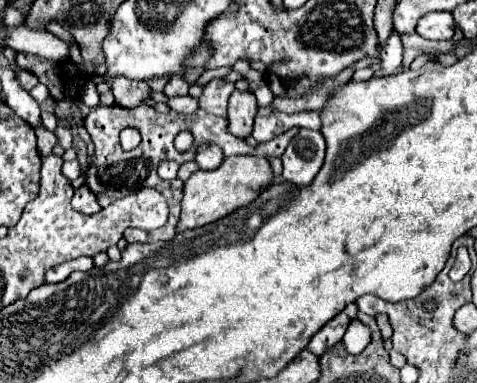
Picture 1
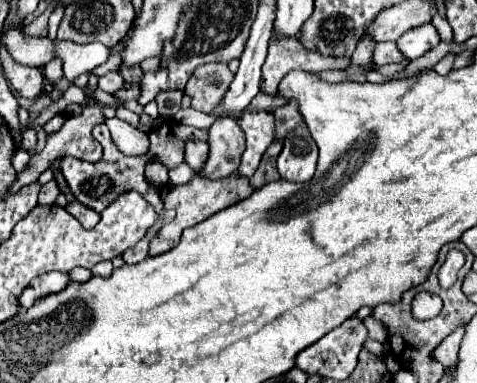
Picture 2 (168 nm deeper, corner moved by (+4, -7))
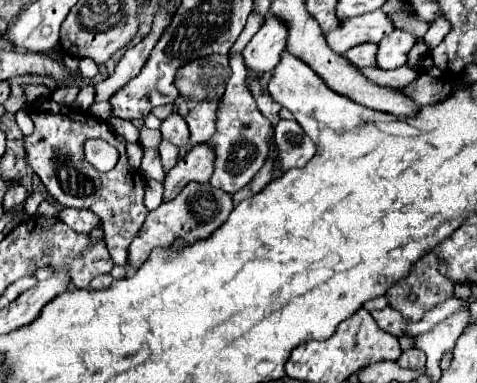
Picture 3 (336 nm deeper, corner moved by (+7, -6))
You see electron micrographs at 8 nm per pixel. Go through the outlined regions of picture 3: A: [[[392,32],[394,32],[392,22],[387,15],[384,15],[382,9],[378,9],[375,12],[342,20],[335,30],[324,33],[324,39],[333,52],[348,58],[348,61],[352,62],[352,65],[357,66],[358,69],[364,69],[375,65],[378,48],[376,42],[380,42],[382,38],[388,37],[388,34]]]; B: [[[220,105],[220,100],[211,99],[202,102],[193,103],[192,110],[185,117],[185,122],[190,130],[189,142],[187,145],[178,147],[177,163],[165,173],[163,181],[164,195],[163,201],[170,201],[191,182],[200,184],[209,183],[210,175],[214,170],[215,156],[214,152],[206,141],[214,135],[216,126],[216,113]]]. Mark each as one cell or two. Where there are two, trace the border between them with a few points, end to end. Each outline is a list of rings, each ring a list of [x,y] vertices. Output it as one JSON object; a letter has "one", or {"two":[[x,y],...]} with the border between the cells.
{"A":{"two":[[375,42],[364,42],[354,45],[343,55]]},"B":{"two":[[205,143],[197,144],[177,161]]}}

